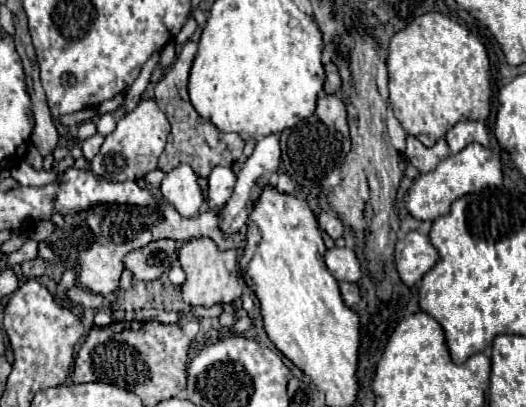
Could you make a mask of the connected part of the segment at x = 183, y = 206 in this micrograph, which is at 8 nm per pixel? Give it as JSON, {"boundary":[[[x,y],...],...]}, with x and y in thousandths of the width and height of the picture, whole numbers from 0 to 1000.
{"boundary":[[[344,400],[314,430],[306,450],[306,474],[325,504],[333,504],[333,514],[348,533],[371,533],[390,494],[386,469],[375,450],[375,430],[356,400]]]}

